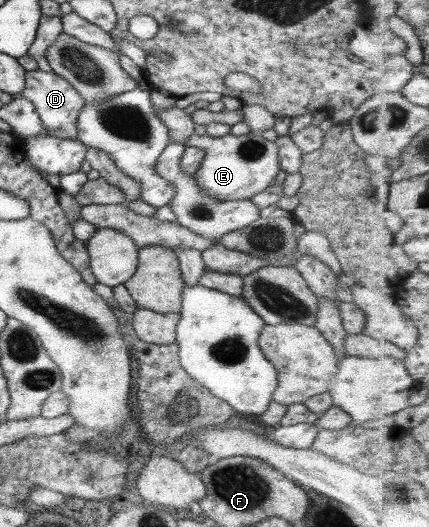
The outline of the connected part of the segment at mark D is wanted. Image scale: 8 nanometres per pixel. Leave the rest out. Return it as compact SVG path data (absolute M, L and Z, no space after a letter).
M27 70L25 74L25 86L20 96L33 104L47 135L67 139L78 138L77 118L82 114L86 101L65 78L54 71Z

